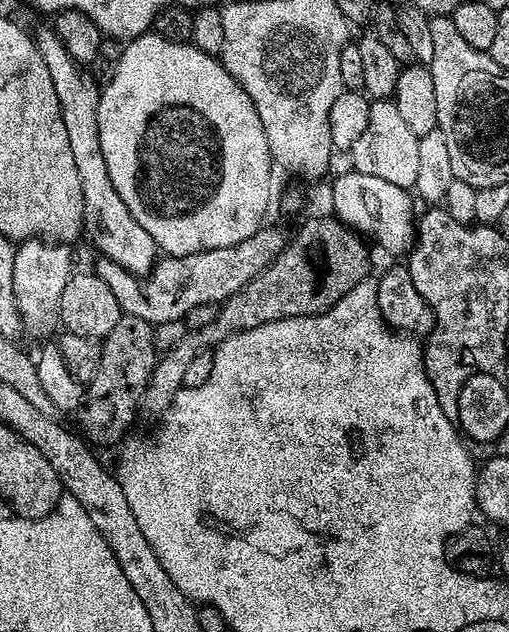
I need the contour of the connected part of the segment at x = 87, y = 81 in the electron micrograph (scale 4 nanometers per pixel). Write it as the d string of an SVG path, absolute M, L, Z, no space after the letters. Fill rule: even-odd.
M45 27L35 33L37 50L43 55L43 63L47 63L47 71L51 71L51 83L55 83L55 95L59 95L59 103L63 111L63 127L67 127L67 140L71 143L71 155L75 159L75 167L79 171L79 188L83 191L84 236L93 240L93 245L100 256L119 263L127 271L144 275L149 273L159 260L159 250L155 239L139 227L139 219L127 211L127 203L115 191L115 183L111 183L111 175L107 171L107 163L103 160L103 147L99 147L99 119L97 108L101 98L101 89L93 74L77 64L71 55L67 55L67 47L59 43L52 28Z

